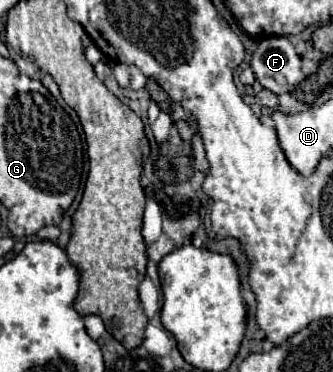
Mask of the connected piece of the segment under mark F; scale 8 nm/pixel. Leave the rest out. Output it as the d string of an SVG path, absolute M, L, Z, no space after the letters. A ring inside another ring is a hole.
M270 36L260 40L256 52L252 54L250 66L262 88L272 90L274 94L290 92L304 80L300 56L286 36Z

